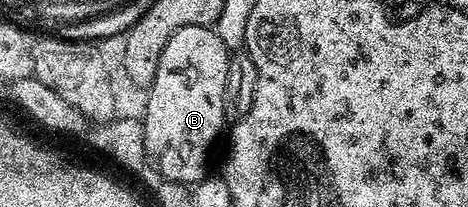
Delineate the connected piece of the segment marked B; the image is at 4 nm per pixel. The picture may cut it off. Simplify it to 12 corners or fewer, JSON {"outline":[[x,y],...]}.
{"outline":[[211,27],[169,37],[146,92],[146,158],[208,178],[229,50]]}

